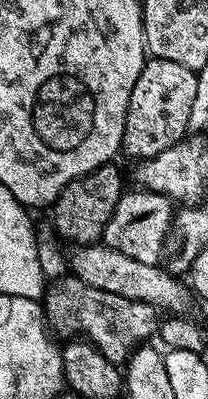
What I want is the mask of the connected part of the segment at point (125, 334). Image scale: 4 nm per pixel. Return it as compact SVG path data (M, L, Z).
M65 274L53 284L51 281L42 297L42 303L49 329L57 337L72 338L79 334L117 366L123 365L137 348L151 341L148 340L151 336L153 339L157 335L162 319L153 304L121 298L119 294L110 294L110 290L98 290L71 274Z

